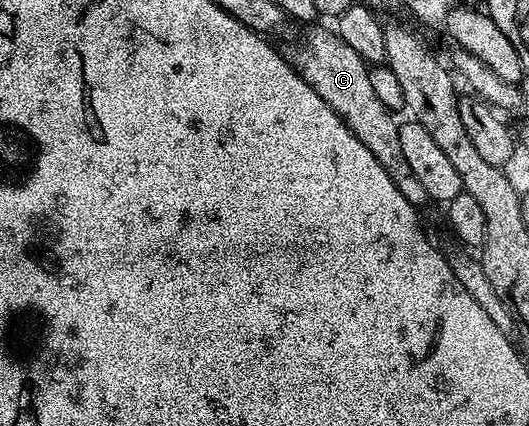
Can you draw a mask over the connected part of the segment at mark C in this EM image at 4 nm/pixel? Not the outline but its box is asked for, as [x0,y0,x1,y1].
[291,26,430,208]

